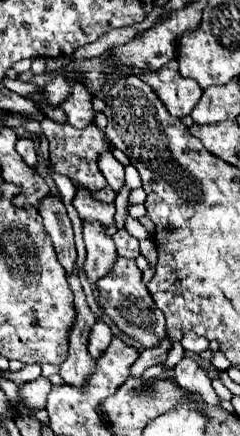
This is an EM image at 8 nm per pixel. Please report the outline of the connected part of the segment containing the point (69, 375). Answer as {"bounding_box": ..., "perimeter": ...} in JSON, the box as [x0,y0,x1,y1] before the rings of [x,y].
{"bounding_box":[59,264,97,386],"perimeter":[[[77,264],[73,268],[73,276],[69,276],[69,286],[71,286],[73,296],[75,296],[77,320],[73,322],[73,328],[69,330],[69,356],[61,364],[59,374],[65,382],[81,386],[83,380],[93,372],[93,364],[95,364],[95,360],[87,352],[87,336],[89,336],[89,328],[95,324],[97,318],[85,300],[83,286],[79,282]]]}

